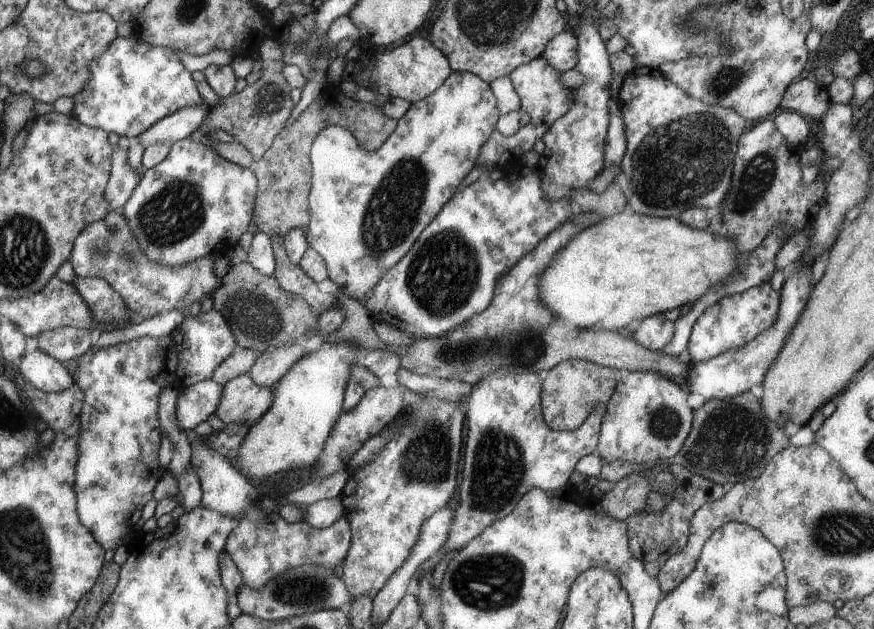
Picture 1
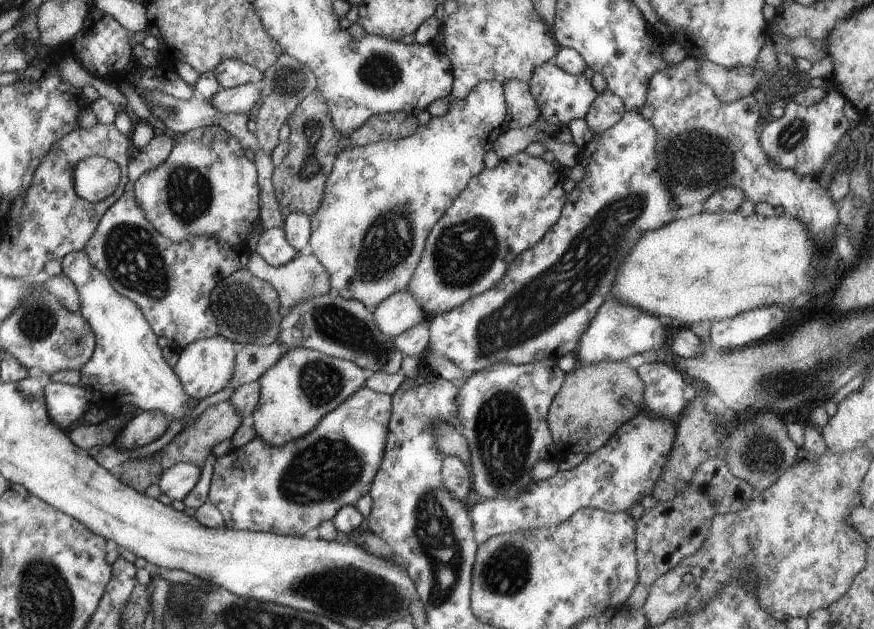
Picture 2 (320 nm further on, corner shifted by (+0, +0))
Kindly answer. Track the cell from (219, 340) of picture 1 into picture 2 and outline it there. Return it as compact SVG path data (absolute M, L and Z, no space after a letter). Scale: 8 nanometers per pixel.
M220 334L197 340L179 350L175 373L179 376L179 381L189 398L196 398L200 401L208 400L209 396L225 388L235 371L234 358L236 358L237 351L234 350L234 343Z

